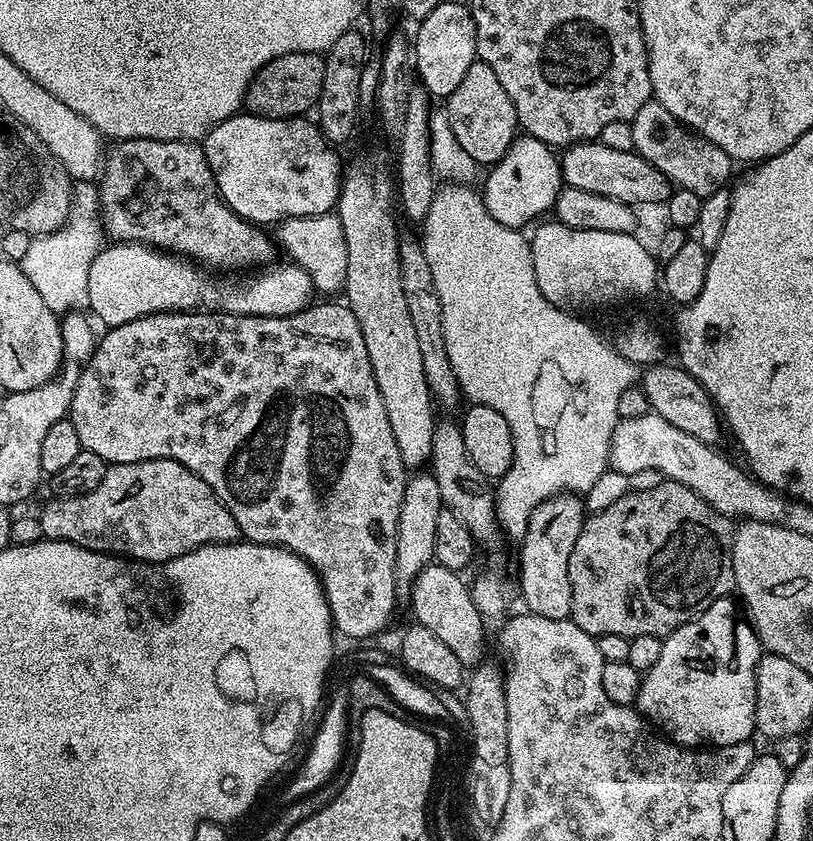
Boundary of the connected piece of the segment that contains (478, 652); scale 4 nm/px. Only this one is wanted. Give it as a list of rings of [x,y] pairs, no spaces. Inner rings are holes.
[[[435,562],[427,564],[412,584],[410,601],[415,623],[430,630],[453,652],[459,662],[465,666],[476,666],[485,659],[484,656],[484,617],[474,606],[472,589],[465,577],[454,570],[446,570],[446,566]]]

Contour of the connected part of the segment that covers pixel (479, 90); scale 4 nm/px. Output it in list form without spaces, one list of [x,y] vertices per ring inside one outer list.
[[[479,59],[470,66],[470,70],[466,70],[458,90],[454,90],[454,94],[446,98],[446,104],[454,136],[477,166],[498,163],[507,154],[513,140],[517,139],[518,125],[514,102],[510,102],[510,94],[506,94],[502,82],[498,82],[498,74],[494,74],[494,70],[490,70],[490,66]]]

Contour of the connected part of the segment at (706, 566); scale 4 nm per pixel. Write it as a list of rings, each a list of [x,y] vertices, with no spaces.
[[[673,480],[659,482],[641,492],[628,492],[584,521],[582,534],[570,553],[571,620],[586,634],[599,637],[616,634],[626,637],[650,634],[666,638],[686,622],[713,607],[715,600],[733,595],[734,558],[732,557],[731,519],[698,498],[694,490]]]

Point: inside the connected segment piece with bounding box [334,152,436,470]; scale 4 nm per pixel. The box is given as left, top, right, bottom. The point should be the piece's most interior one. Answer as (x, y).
(373, 283)

